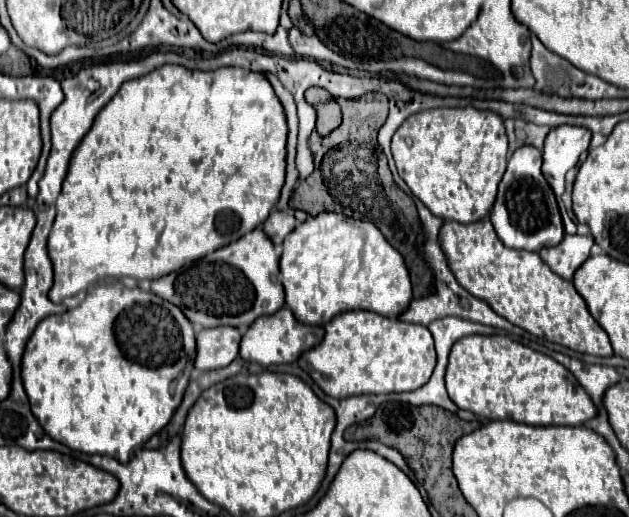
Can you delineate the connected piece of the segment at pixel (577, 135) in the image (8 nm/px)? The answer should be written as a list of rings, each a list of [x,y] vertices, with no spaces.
[[[562,125],[562,127],[552,129],[546,137],[546,143],[544,143],[542,173],[556,193],[556,199],[558,199],[562,215],[564,215],[566,231],[576,231],[574,223],[570,219],[566,219],[566,213],[564,213],[566,209],[564,209],[564,203],[562,203],[566,173],[572,167],[576,167],[576,163],[580,159],[580,153],[584,153],[590,147],[590,137],[592,137],[592,133],[584,127]]]

